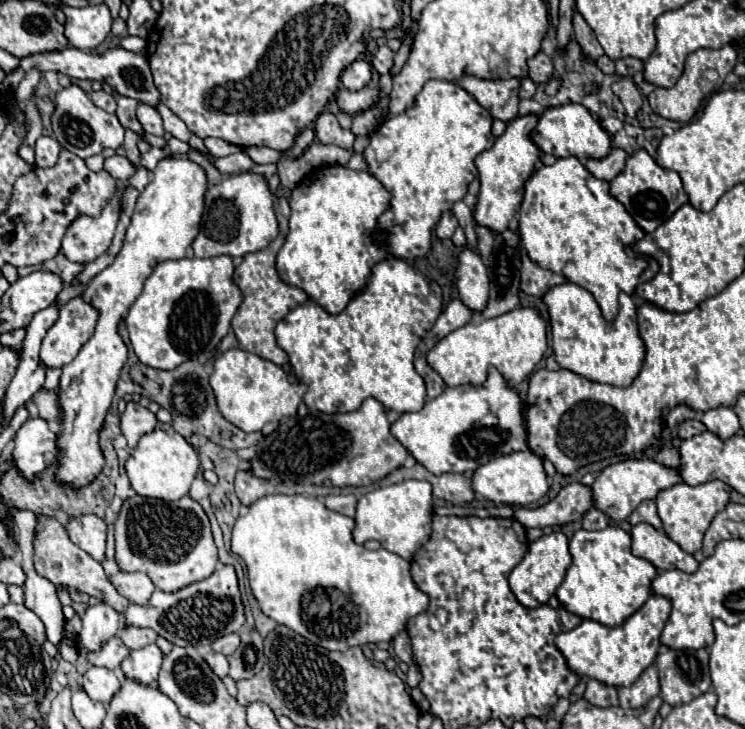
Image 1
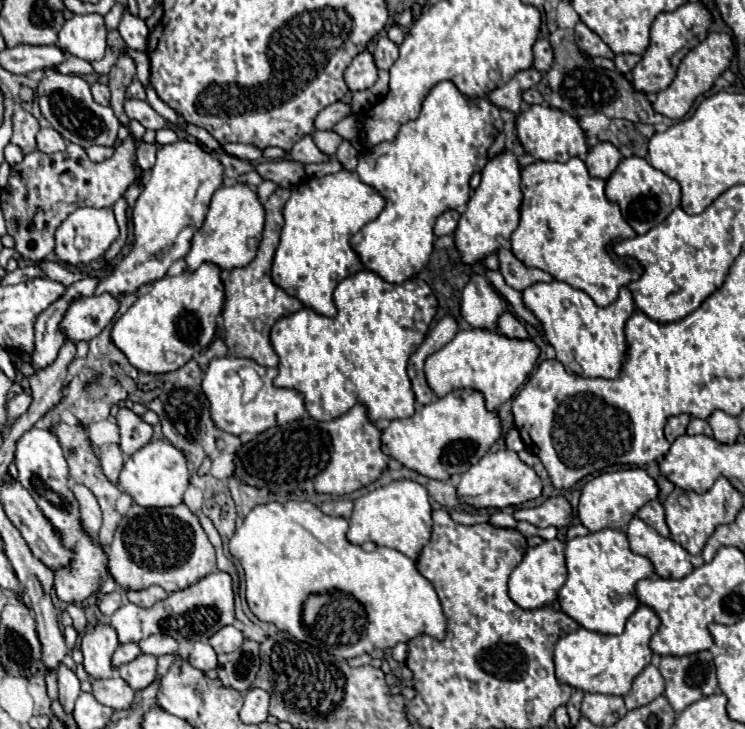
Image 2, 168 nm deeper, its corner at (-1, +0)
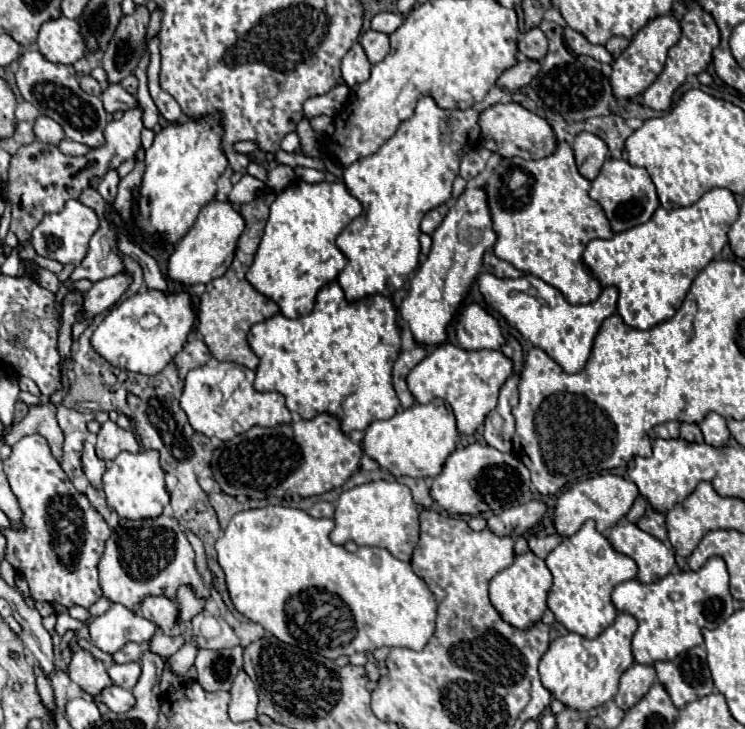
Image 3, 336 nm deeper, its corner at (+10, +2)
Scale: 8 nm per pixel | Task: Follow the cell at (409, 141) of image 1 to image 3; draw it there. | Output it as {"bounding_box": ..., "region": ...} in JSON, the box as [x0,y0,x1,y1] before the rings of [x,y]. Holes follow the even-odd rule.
{"bounding_box":[337,96,479,300],"region":[[[423,96],[417,102],[415,114],[401,122],[397,132],[371,156],[363,156],[351,166],[345,168],[343,180],[347,190],[363,204],[363,224],[349,224],[347,230],[355,236],[355,240],[337,240],[339,250],[345,254],[347,264],[339,274],[339,286],[345,292],[347,300],[359,300],[369,294],[391,296],[403,288],[409,274],[419,264],[419,224],[423,216],[451,200],[451,186],[455,176],[459,174],[461,158],[471,152],[479,144],[479,112],[475,108],[467,110],[445,110],[437,106],[433,96]]]}

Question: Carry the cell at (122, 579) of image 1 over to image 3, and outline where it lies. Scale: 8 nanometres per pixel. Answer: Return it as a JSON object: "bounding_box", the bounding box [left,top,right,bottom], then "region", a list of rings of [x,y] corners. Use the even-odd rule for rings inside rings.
{"bounding_box":[139,596,181,636],"region":[[[145,596],[145,600],[139,606],[139,614],[161,626],[161,630],[167,636],[181,634],[181,628],[177,624],[177,606],[173,600],[165,596]]]}

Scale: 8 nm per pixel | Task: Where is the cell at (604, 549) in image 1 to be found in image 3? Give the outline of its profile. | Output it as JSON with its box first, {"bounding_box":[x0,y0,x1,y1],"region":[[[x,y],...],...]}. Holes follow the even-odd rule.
{"bounding_box":[545,520,637,638],"region":[[[593,520],[585,522],[577,534],[563,538],[563,542],[549,552],[545,562],[553,574],[553,586],[547,596],[549,610],[569,632],[577,632],[585,638],[597,638],[613,624],[617,616],[617,608],[611,600],[613,588],[637,576],[633,558],[625,558],[625,554],[613,550],[611,542],[595,528]]]}

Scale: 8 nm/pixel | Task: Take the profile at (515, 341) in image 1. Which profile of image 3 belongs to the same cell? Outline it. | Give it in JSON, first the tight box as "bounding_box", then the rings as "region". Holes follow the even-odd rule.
{"bounding_box":[407,342,513,434],"region":[[[451,342],[439,344],[407,376],[407,384],[417,402],[443,398],[451,404],[459,432],[473,434],[485,416],[497,406],[497,396],[505,380],[513,374],[513,360],[499,350],[463,350]]]}

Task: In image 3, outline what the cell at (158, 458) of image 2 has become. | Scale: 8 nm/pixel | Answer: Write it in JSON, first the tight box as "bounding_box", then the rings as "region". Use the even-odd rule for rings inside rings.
{"bounding_box":[103,450,169,520],"region":[[[139,450],[137,454],[121,452],[111,468],[103,474],[103,492],[107,504],[121,516],[129,520],[155,518],[169,504],[169,492],[165,488],[165,470],[159,464],[157,450]]]}

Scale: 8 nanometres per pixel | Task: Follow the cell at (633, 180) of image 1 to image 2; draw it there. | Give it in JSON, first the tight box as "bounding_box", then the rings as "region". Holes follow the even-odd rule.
{"bounding_box":[606,156,680,234],"region":[[[632,156],[624,158],[614,174],[606,180],[606,198],[620,206],[624,220],[634,228],[636,234],[646,234],[650,228],[662,224],[666,216],[680,204],[680,184],[664,172],[652,168],[648,160]]]}

